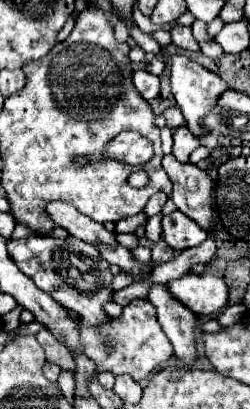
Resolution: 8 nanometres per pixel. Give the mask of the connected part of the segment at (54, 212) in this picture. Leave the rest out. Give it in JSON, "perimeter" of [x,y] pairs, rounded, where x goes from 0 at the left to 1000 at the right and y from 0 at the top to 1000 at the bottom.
{"perimeter":[[[208,494],[184,504],[184,518],[240,557],[264,557],[280,567],[280,577],[296,577],[296,582],[320,582],[368,601],[392,601],[392,597],[472,601],[464,567],[432,567],[408,548],[368,543],[360,533],[344,533],[336,523],[296,513],[280,499]]]}

